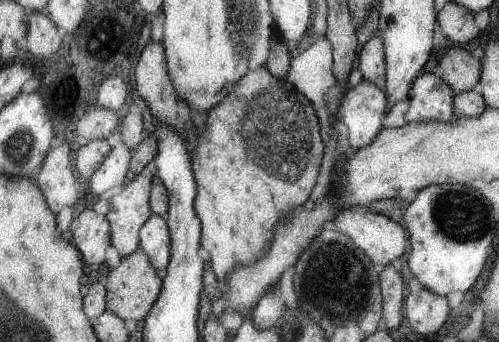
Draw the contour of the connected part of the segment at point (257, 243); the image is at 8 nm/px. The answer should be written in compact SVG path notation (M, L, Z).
M275 38L270 44L266 67L248 71L234 91L220 101L220 105L208 111L208 121L192 155L199 196L195 199L195 211L204 227L202 247L210 253L210 267L214 270L219 289L226 291L226 277L236 265L254 265L272 245L278 217L284 217L296 207L306 207L318 183L327 151L321 135L318 117L312 103L286 81L290 69L290 51L286 43Z

